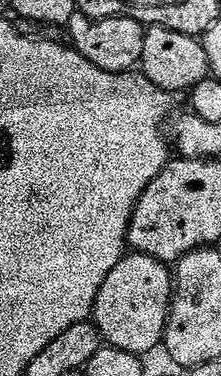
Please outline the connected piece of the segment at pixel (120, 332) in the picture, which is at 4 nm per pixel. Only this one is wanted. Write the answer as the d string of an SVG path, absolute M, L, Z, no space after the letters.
M140 252L125 254L106 274L102 290L98 290L92 320L100 331L100 339L107 347L126 350L135 356L144 357L150 350L161 347L164 342L164 327L168 321L168 307L172 305L173 273L163 264Z

